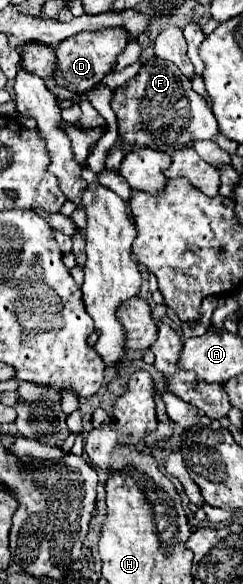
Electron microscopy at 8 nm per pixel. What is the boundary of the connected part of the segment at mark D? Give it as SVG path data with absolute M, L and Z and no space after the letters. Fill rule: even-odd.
M110 28L110 30L98 30L98 32L82 32L72 38L66 38L66 42L60 42L54 48L56 60L58 60L58 74L54 76L58 86L66 90L74 90L76 94L84 94L92 90L96 84L102 82L102 78L110 72L110 68L116 66L118 54L124 50L130 36L126 36L126 30L122 28Z

